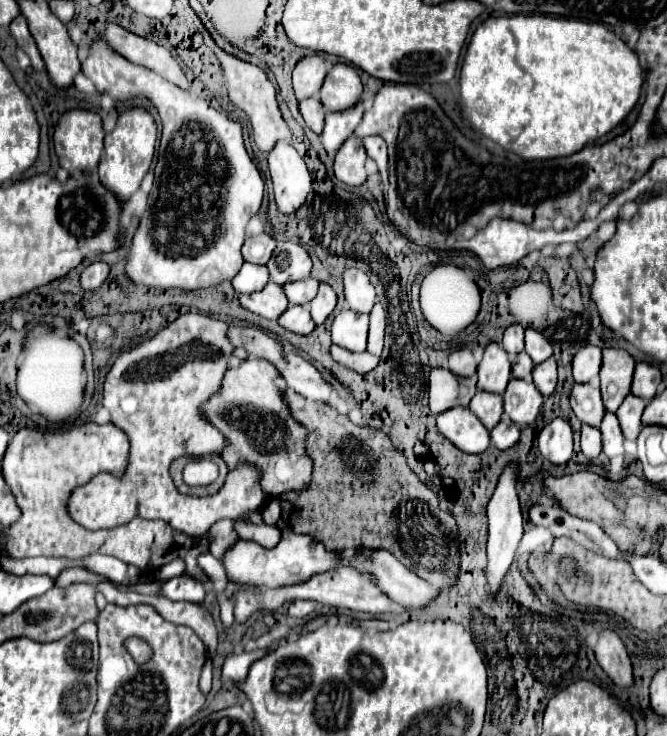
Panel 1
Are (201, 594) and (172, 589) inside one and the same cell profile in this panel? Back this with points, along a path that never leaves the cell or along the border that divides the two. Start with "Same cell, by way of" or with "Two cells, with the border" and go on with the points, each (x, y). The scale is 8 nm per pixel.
Same cell, by way of (172, 593)

